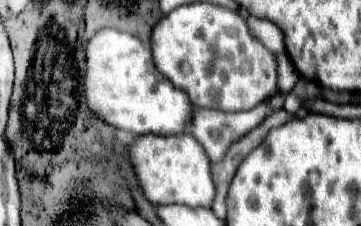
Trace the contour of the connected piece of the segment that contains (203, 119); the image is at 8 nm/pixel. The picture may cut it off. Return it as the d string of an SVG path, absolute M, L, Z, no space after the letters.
M275 96L269 102L261 102L259 106L255 106L249 112L221 112L221 110L205 110L205 108L197 108L191 116L191 134L195 136L195 140L203 146L207 158L211 162L219 162L225 156L225 150L237 142L239 138L243 138L253 126L261 124L261 120L265 120L265 114L269 114L269 110L277 110L283 106L283 96Z

